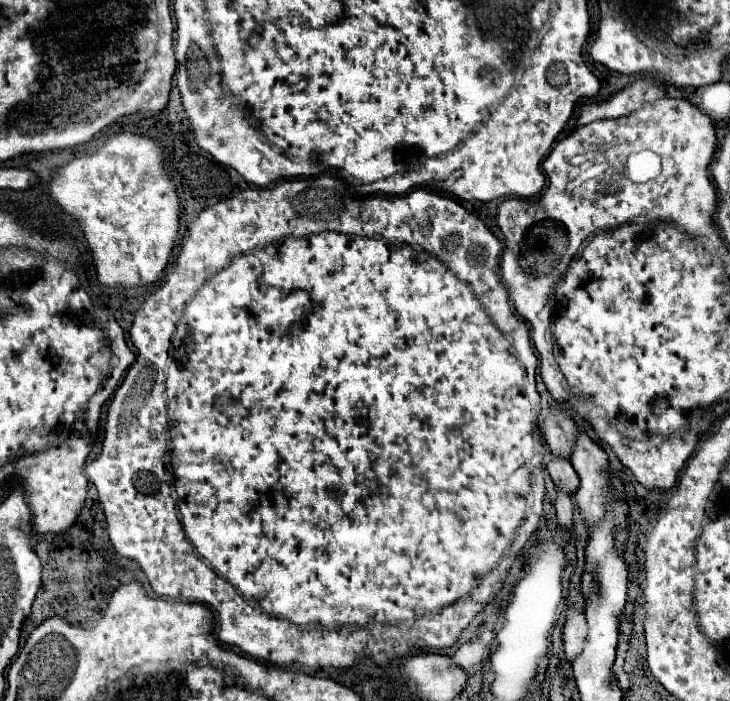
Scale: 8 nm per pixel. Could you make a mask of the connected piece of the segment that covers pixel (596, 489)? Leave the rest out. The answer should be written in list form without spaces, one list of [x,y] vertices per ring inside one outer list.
[[[579,430],[571,454],[571,464],[581,478],[581,486],[577,490],[577,506],[583,514],[583,520],[593,528],[605,514],[605,484],[603,470],[607,468],[605,450],[587,436],[587,432]]]

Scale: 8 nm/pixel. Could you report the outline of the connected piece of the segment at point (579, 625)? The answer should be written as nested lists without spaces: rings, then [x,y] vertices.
[[[575,604],[567,610],[567,622],[563,628],[563,640],[565,640],[565,656],[567,660],[573,660],[581,648],[583,640],[587,636],[587,622],[585,622],[585,610]]]

